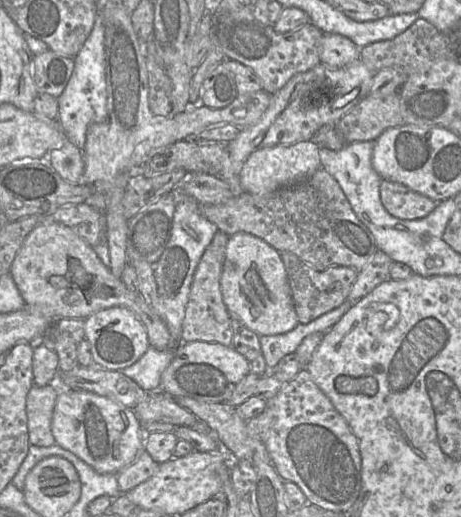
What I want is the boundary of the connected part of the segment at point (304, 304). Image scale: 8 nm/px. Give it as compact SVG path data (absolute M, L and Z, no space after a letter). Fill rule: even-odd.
M280 252L280 256L287 273L296 315L301 324L307 324L341 306L357 277L358 271L350 267L332 266L323 271L317 271L290 252Z

